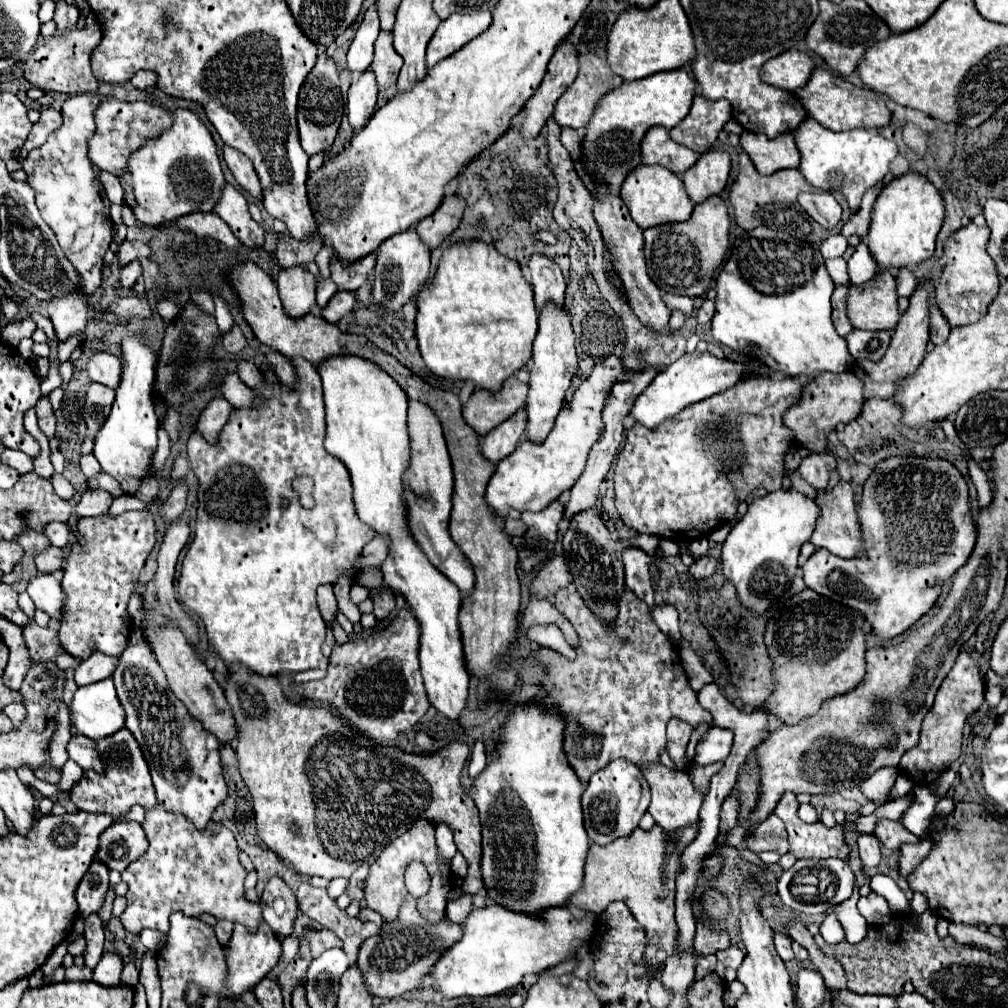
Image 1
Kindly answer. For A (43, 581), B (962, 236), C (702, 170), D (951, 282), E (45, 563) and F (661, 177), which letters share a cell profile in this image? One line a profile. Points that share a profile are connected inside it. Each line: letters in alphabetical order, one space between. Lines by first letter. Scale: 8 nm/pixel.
A
B D
C
E
F

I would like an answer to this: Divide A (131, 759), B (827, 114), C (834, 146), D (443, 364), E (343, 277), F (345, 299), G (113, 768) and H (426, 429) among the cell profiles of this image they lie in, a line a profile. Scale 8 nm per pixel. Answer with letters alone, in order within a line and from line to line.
A G
B
C
D
E
F
H

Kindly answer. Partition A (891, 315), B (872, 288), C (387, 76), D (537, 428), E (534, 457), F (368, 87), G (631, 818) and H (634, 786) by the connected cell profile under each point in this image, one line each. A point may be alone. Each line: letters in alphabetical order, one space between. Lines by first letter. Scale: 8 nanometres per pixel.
A B
C
D
E
F
G H

